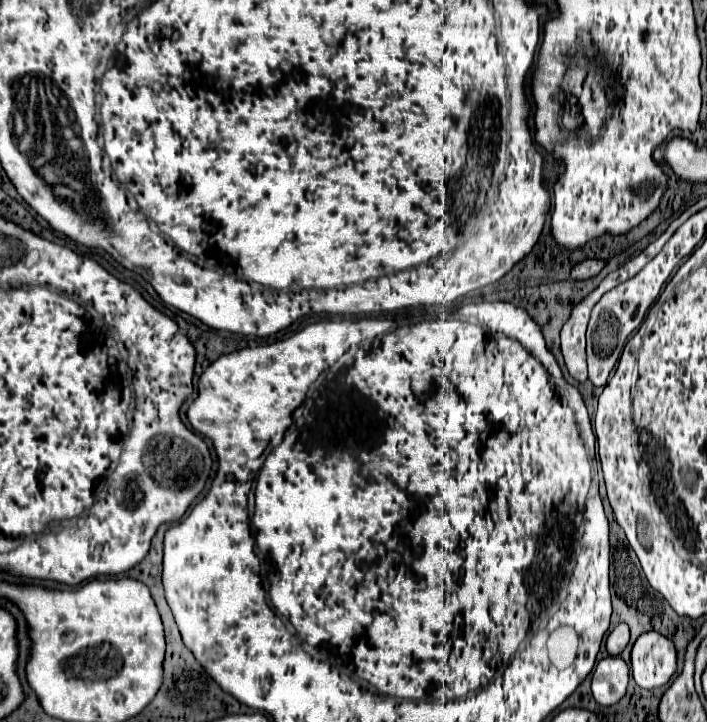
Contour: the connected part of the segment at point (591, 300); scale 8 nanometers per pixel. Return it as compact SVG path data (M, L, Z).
M611 272L599 284L599 288L595 288L583 302L579 302L573 308L571 318L567 320L567 324L561 330L561 352L563 352L563 358L565 358L565 366L571 374L571 378L575 378L577 382L585 382L588 379L586 330L589 314L591 314L593 306L599 302L599 298L605 292L609 292L611 288L615 288L617 284L619 284L619 272Z

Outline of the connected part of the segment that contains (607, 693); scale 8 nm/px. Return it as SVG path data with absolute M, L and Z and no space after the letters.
M607 656L599 660L591 674L591 690L601 706L617 704L627 688L629 668L619 656Z

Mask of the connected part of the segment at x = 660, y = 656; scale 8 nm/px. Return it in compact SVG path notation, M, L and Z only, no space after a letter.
M659 632L641 634L631 648L631 676L639 688L665 686L675 674L675 646Z

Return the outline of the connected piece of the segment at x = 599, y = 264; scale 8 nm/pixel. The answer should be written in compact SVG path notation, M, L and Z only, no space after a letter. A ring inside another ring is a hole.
M583 260L571 268L571 278L573 280L587 280L591 276L597 276L603 266L605 266L603 260Z

